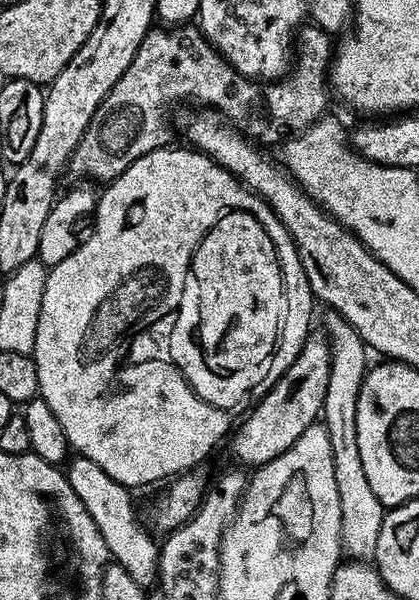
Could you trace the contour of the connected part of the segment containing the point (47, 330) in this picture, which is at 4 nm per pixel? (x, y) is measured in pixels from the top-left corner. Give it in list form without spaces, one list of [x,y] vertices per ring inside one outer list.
[[[163,148],[160,150],[154,150],[148,156],[140,156],[140,160],[136,160],[123,172],[122,175],[114,179],[113,182],[109,183],[109,185],[103,189],[106,191],[104,191],[103,194],[100,194],[100,197],[96,202],[96,209],[92,215],[92,221],[94,221],[94,231],[92,231],[87,238],[84,238],[84,241],[77,246],[76,249],[74,249],[74,251],[67,256],[67,258],[60,260],[60,264],[49,267],[46,276],[46,287],[44,288],[44,300],[42,301],[42,307],[40,308],[40,320],[38,321],[38,327],[36,328],[36,344],[34,345],[34,352],[32,355],[34,363],[38,366],[38,393],[41,398],[46,401],[48,408],[52,408],[52,412],[56,412],[56,420],[60,420],[60,428],[64,428],[66,439],[68,439],[70,442],[71,447],[73,447],[73,449],[77,451],[79,455],[82,455],[88,460],[92,460],[98,464],[100,468],[102,468],[104,472],[106,472],[108,476],[112,478],[112,480],[118,481],[122,486],[129,488],[135,488],[135,486],[146,486],[149,484],[149,482],[160,481],[161,478],[170,480],[177,475],[184,474],[193,471],[195,468],[201,467],[198,465],[200,465],[201,462],[204,461],[205,458],[217,448],[218,441],[220,441],[221,438],[229,432],[230,425],[232,425],[232,430],[235,423],[237,423],[239,419],[243,417],[244,410],[241,410],[238,405],[245,400],[246,393],[248,393],[249,390],[256,389],[257,386],[265,380],[265,378],[265,385],[267,387],[274,386],[278,377],[290,367],[292,360],[296,360],[296,356],[300,352],[300,348],[302,345],[304,345],[304,343],[306,343],[306,338],[309,336],[309,334],[312,333],[312,326],[310,326],[310,323],[312,323],[312,319],[316,314],[316,312],[298,312],[298,326],[286,326],[282,342],[274,342],[274,340],[272,340],[270,350],[264,354],[264,358],[260,358],[260,360],[258,360],[258,362],[254,362],[254,364],[248,364],[248,366],[228,366],[228,364],[220,362],[220,356],[216,356],[216,354],[212,356],[212,354],[210,354],[208,344],[206,344],[208,340],[204,338],[204,336],[206,336],[206,302],[204,302],[204,292],[210,292],[210,288],[206,286],[206,282],[208,282],[208,276],[216,276],[216,272],[210,272],[210,268],[208,268],[208,248],[212,248],[212,246],[210,246],[210,242],[208,242],[208,238],[210,238],[210,236],[214,238],[214,236],[218,234],[218,224],[224,224],[224,220],[230,220],[230,218],[232,218],[232,222],[236,222],[236,220],[234,220],[234,216],[238,216],[238,222],[240,222],[240,214],[244,214],[244,212],[254,212],[254,214],[258,214],[258,216],[260,216],[260,218],[262,218],[262,220],[268,224],[268,228],[278,228],[278,234],[283,234],[286,229],[284,228],[284,224],[281,222],[281,220],[274,215],[273,208],[269,206],[268,203],[263,200],[263,198],[258,197],[254,191],[248,189],[246,186],[243,186],[242,183],[239,182],[233,174],[229,174],[221,164],[212,161],[206,154],[193,148],[185,148],[186,150],[174,149],[175,148]]]

